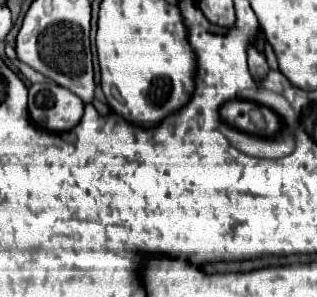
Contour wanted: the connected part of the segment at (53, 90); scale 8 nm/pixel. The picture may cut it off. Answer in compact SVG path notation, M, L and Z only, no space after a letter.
M54 82L32 84L28 90L28 112L36 126L48 132L66 132L80 122L84 102Z

